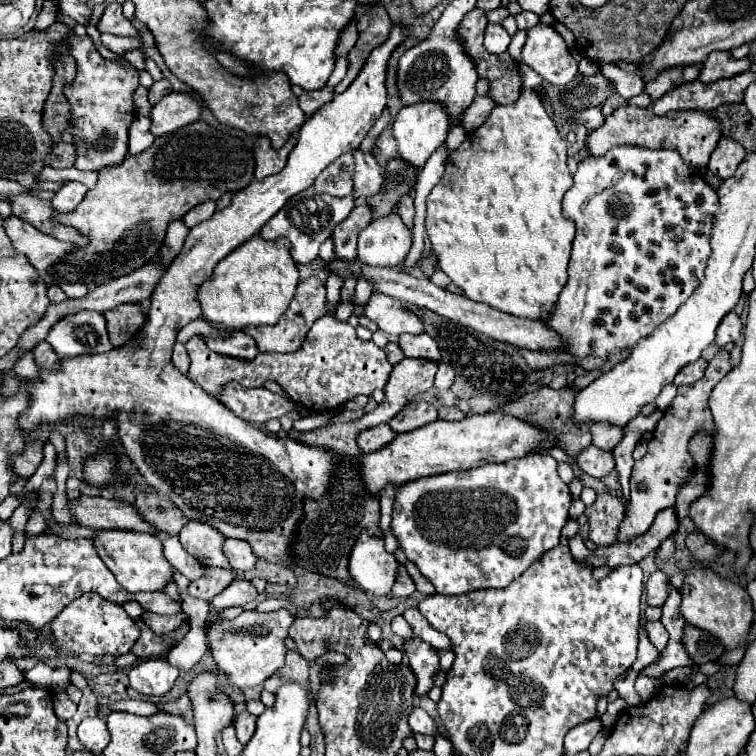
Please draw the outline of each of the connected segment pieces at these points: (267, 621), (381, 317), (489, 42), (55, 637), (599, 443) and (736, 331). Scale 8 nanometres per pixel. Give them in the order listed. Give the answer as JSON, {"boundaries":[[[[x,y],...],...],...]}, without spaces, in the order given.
{"boundaries":[[[[281,608],[275,612],[245,610],[233,620],[221,620],[213,624],[207,636],[211,640],[211,652],[219,670],[225,672],[227,678],[239,688],[263,684],[285,664],[285,638],[293,620],[295,616],[289,614],[289,610]]],[[[379,292],[369,298],[365,306],[365,316],[371,318],[379,326],[379,330],[389,336],[423,332],[421,320],[411,310],[407,310],[399,300]]],[[[495,22],[487,24],[487,28],[485,28],[485,48],[487,48],[487,52],[501,54],[501,52],[507,50],[509,42],[511,42],[511,36],[507,34],[507,30],[501,24],[495,24]]],[[[89,592],[73,600],[53,622],[51,622],[51,646],[59,654],[93,654],[93,656],[121,656],[127,654],[139,640],[137,624],[127,616],[123,606],[103,600],[99,594]]],[[[593,424],[593,444],[601,450],[613,450],[621,438],[623,438],[623,428],[615,428],[613,424]]],[[[729,312],[729,314],[721,320],[721,324],[719,324],[719,328],[717,328],[715,344],[717,344],[717,346],[725,346],[725,344],[729,344],[729,342],[735,342],[735,340],[741,336],[741,330],[743,330],[743,324],[741,324],[739,316],[737,316],[735,312]]]]}

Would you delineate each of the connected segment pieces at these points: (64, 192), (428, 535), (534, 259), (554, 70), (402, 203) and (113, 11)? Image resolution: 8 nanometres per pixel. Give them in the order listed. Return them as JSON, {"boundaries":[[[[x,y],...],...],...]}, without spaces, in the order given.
{"boundaries":[[[[67,182],[53,198],[53,208],[59,210],[59,212],[73,212],[83,196],[87,194],[87,186],[81,184],[81,182]]],[[[533,454],[533,456],[509,460],[503,464],[485,464],[485,466],[463,470],[463,472],[445,472],[439,476],[425,476],[425,478],[411,480],[407,484],[397,486],[397,496],[393,504],[393,516],[391,516],[391,534],[397,538],[399,548],[405,552],[407,560],[419,568],[419,572],[435,586],[439,594],[463,594],[463,592],[471,592],[477,588],[505,588],[515,578],[519,578],[535,560],[539,560],[543,552],[559,544],[561,528],[569,520],[569,506],[571,506],[571,494],[569,494],[567,484],[557,474],[557,462],[549,454]]],[[[525,88],[515,104],[495,106],[491,110],[491,116],[487,118],[487,122],[481,128],[477,128],[475,132],[471,132],[459,150],[449,154],[449,160],[445,164],[443,180],[427,196],[427,220],[425,220],[425,226],[427,226],[429,240],[433,244],[433,252],[435,252],[437,260],[439,260],[439,268],[463,290],[463,294],[467,298],[471,298],[475,302],[489,304],[495,310],[501,310],[501,312],[507,312],[507,314],[513,314],[513,316],[519,316],[519,318],[531,318],[531,320],[535,320],[535,318],[537,320],[551,318],[551,312],[553,312],[553,308],[557,304],[557,298],[559,298],[559,294],[561,294],[561,290],[563,290],[563,286],[567,282],[567,262],[569,262],[571,242],[573,242],[573,236],[575,236],[573,220],[567,220],[563,216],[563,210],[561,210],[563,194],[569,190],[571,184],[573,184],[573,178],[571,178],[571,172],[567,168],[567,144],[559,136],[559,132],[555,128],[555,122],[547,116],[537,92]]],[[[535,26],[529,30],[521,62],[555,86],[571,82],[577,74],[575,58],[569,54],[565,40],[551,26]]],[[[407,194],[403,196],[403,200],[399,200],[399,216],[405,220],[405,224],[413,226],[413,216],[415,216],[415,206],[413,206],[413,198]]],[[[111,2],[105,8],[103,18],[97,24],[97,30],[109,32],[109,34],[115,34],[115,36],[137,36],[139,34],[139,30],[133,26],[133,22],[123,16],[121,4],[117,4],[117,2]]]]}

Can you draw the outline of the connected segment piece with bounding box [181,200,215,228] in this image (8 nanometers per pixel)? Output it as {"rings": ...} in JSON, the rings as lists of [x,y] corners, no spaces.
{"rings":[[[207,200],[207,202],[203,202],[203,204],[191,208],[181,220],[183,220],[183,224],[185,224],[187,228],[193,228],[195,224],[199,224],[199,222],[211,218],[213,212],[215,212],[215,202],[213,202],[213,200]]]}

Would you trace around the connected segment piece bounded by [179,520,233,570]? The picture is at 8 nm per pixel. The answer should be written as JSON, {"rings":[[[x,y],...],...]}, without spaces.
{"rings":[[[191,520],[179,532],[179,540],[189,554],[209,558],[209,566],[233,570],[221,550],[225,536],[221,532],[215,532],[215,528],[209,528],[209,524]]]}

